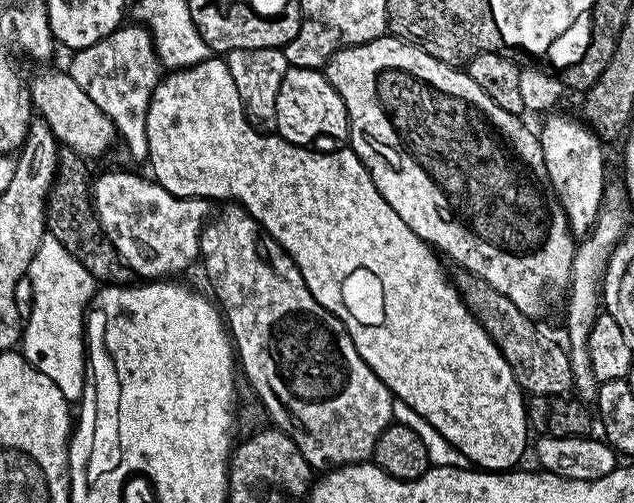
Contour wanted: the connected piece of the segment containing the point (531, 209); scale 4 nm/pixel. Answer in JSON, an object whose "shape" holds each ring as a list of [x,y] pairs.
{"shape":[[[396,36],[376,38],[367,44],[348,46],[335,52],[325,63],[323,73],[331,84],[331,88],[335,88],[335,92],[339,92],[339,96],[347,108],[348,145],[357,153],[359,160],[367,168],[375,188],[379,188],[379,196],[383,196],[383,200],[387,200],[387,204],[391,204],[391,208],[395,208],[399,220],[403,220],[403,224],[407,224],[407,228],[411,228],[411,232],[415,232],[415,236],[428,242],[446,259],[449,257],[458,262],[462,271],[479,276],[479,280],[487,280],[487,284],[491,284],[491,288],[495,288],[495,292],[503,292],[503,296],[507,296],[507,300],[511,300],[511,304],[515,304],[515,308],[519,308],[519,312],[523,312],[523,316],[541,320],[545,309],[552,302],[557,302],[560,298],[562,301],[566,297],[573,267],[575,235],[569,228],[567,216],[563,212],[552,186],[549,185],[545,153],[541,147],[540,137],[534,131],[532,134],[521,123],[522,119],[518,115],[503,112],[503,108],[499,108],[499,104],[495,104],[495,100],[491,100],[491,96],[487,96],[487,92],[483,92],[483,88],[479,88],[479,84],[475,84],[475,80],[471,80],[471,76],[464,69],[448,62],[441,62],[420,46]]]}

